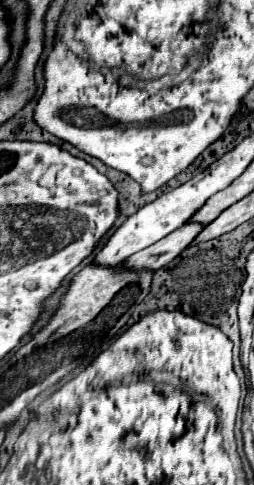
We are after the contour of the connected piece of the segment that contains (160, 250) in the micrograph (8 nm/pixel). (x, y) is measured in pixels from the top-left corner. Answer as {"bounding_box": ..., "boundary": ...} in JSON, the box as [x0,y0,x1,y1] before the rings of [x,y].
{"bounding_box":[124,221,204,269],"boundary":[[[188,221],[180,229],[168,233],[164,239],[156,241],[156,245],[150,245],[142,251],[136,251],[132,257],[124,261],[124,265],[152,265],[152,269],[160,269],[168,265],[178,253],[182,253],[204,229],[198,221]]]}

